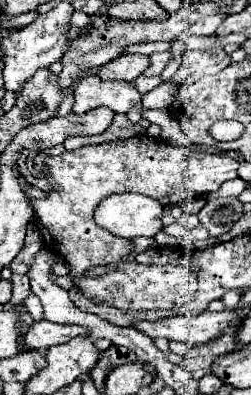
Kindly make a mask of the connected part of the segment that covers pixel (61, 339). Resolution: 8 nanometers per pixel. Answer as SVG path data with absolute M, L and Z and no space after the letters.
M39 321L33 323L31 329L27 331L25 343L35 351L45 353L49 347L67 343L77 335L87 335L87 329L83 329L81 325L59 325L51 321Z

